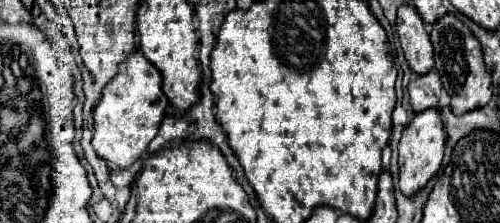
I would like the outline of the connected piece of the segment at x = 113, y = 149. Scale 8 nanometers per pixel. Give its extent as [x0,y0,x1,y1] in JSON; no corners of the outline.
[92,50,168,168]

